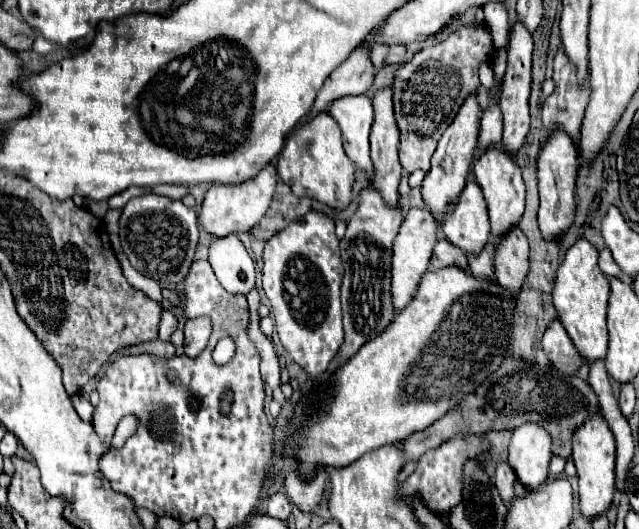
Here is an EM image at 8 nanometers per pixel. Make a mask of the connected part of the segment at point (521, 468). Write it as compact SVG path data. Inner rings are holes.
M536 422L522 424L512 432L512 440L508 446L508 464L526 488L536 490L546 482L548 464L552 458L550 444L550 434Z

